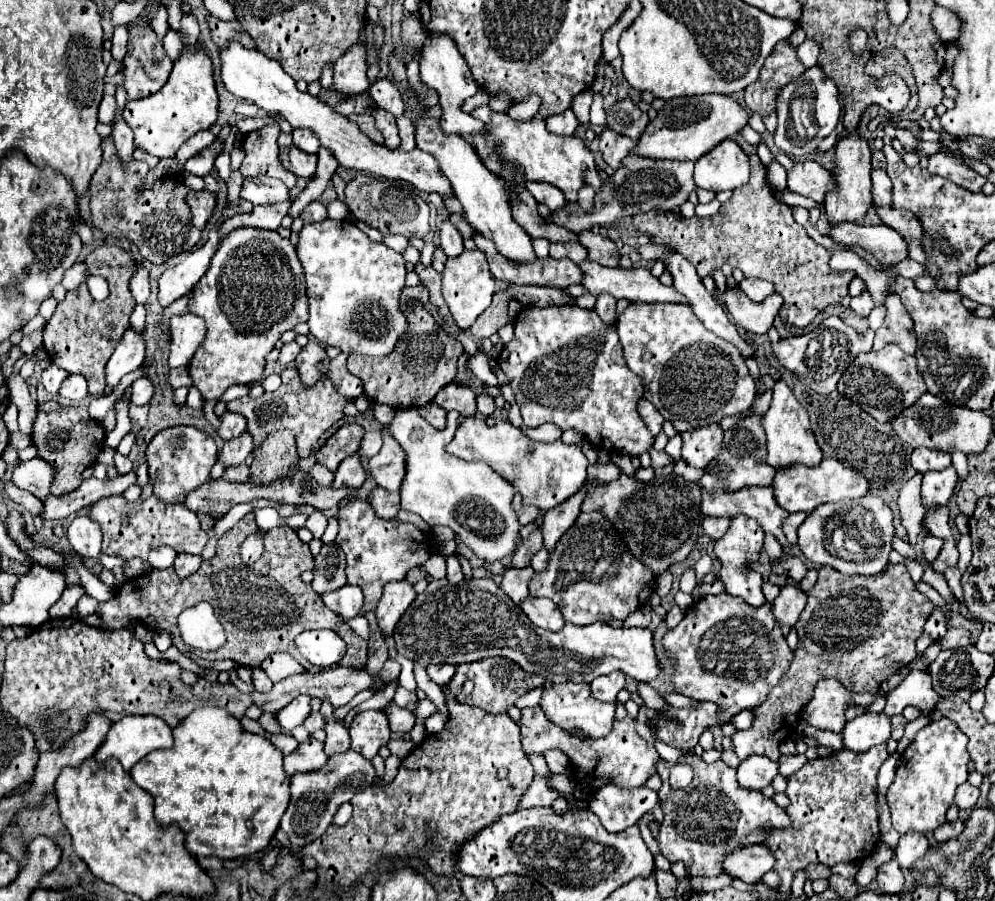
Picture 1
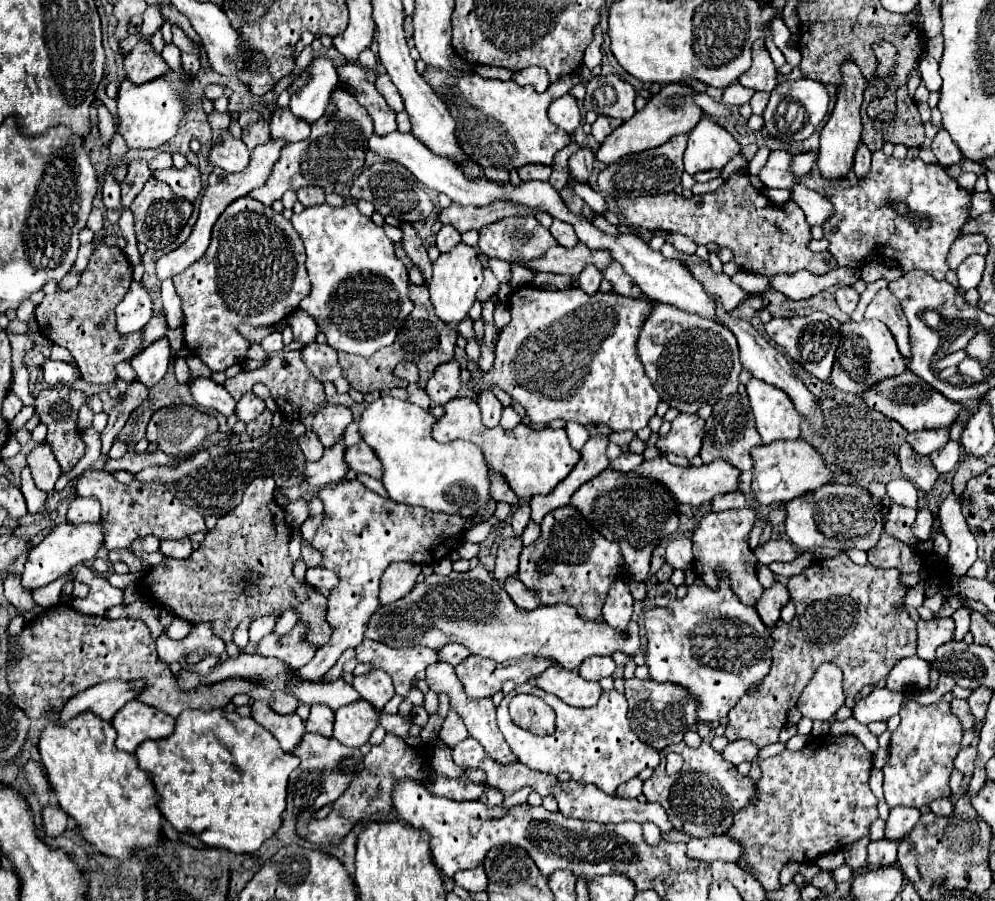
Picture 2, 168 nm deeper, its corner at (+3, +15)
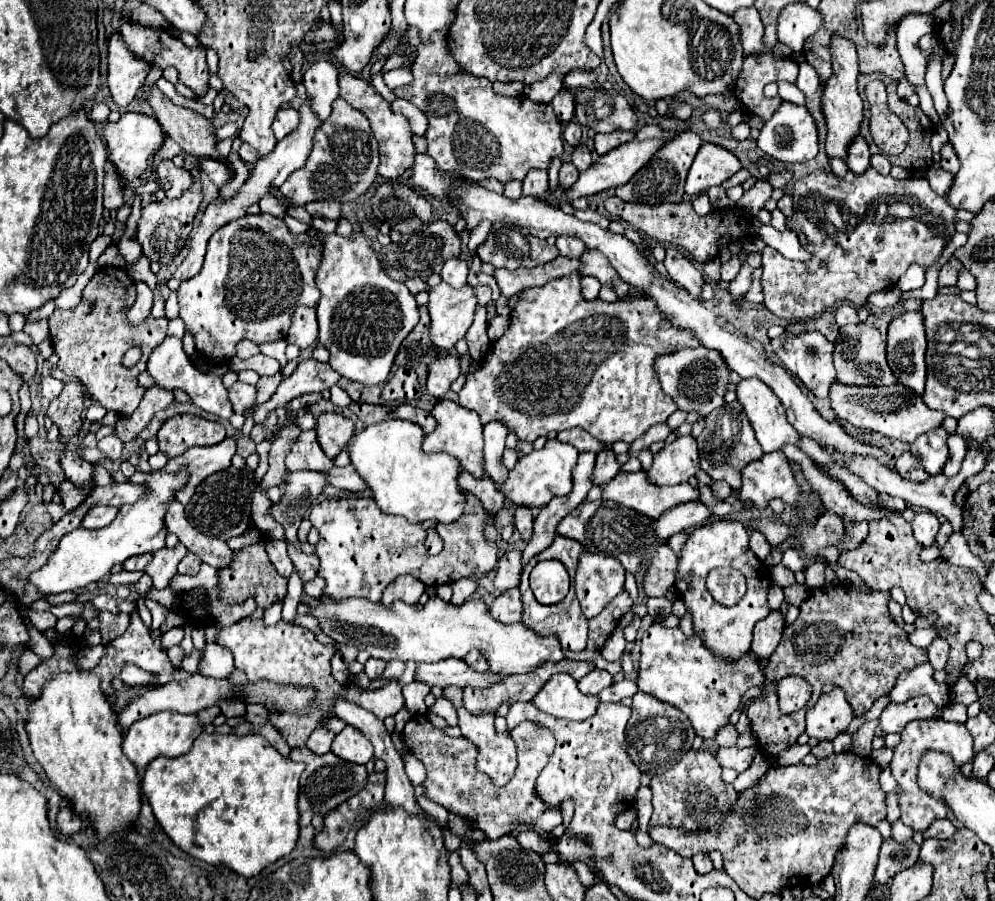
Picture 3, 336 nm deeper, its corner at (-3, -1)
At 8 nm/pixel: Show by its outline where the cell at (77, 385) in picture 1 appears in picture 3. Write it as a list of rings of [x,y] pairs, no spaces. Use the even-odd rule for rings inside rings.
[[[46,376],[46,378],[42,378],[40,386],[42,386],[44,398],[54,400],[54,398],[60,396],[60,392],[62,392],[62,388],[64,388],[64,382],[58,380],[58,378],[54,378],[54,376]]]

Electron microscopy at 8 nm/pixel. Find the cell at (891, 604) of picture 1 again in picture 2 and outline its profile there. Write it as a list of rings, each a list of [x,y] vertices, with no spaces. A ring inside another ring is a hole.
[[[846,554],[816,562],[808,566],[802,574],[792,576],[788,580],[788,592],[790,592],[790,598],[796,602],[796,616],[790,622],[786,622],[784,628],[772,630],[774,644],[772,644],[770,674],[762,680],[762,684],[758,684],[760,688],[754,694],[742,696],[740,702],[730,710],[726,738],[728,740],[748,738],[758,748],[778,742],[778,734],[786,724],[786,716],[790,708],[796,706],[804,686],[810,682],[810,678],[814,676],[816,668],[822,662],[834,662],[842,668],[844,694],[854,698],[866,684],[876,684],[884,680],[898,660],[906,656],[914,656],[916,654],[916,624],[908,616],[908,612],[892,610],[892,606],[896,602],[902,602],[902,596],[906,594],[906,588],[898,582],[898,576],[900,572],[896,568],[882,570],[870,564],[858,566]]]

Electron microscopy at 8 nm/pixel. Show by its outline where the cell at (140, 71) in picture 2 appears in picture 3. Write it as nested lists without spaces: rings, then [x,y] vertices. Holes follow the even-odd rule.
[[[152,84],[144,86],[146,102],[154,108],[156,120],[162,124],[164,132],[176,140],[188,154],[192,156],[214,156],[216,160],[222,158],[216,152],[216,138],[214,138],[214,126],[198,112],[176,106],[162,90]]]

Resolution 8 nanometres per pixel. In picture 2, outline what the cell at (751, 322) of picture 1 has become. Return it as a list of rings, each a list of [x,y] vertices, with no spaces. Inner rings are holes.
[[[664,244],[662,246],[662,256],[664,258],[678,258],[690,272],[696,280],[700,280],[704,292],[710,296],[710,298],[716,298],[722,302],[722,306],[730,312],[734,310],[742,300],[746,300],[750,294],[746,294],[742,288],[738,288],[734,282],[730,282],[730,276],[726,274],[714,274],[710,264],[702,262],[696,254],[694,256],[688,256],[680,250],[676,250],[672,244]]]

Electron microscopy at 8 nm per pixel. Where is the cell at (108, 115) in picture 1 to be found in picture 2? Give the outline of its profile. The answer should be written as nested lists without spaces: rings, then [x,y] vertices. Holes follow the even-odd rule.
[[[102,104],[98,108],[98,132],[100,132],[100,140],[104,146],[108,146],[116,134],[114,130],[114,116],[106,110],[106,106]]]

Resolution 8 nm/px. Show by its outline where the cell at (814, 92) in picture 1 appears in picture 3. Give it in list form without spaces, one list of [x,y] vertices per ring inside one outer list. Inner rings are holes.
[[[782,102],[774,116],[764,124],[760,136],[756,140],[758,148],[768,156],[782,162],[806,162],[818,154],[818,128],[806,106],[798,106],[792,102]]]

